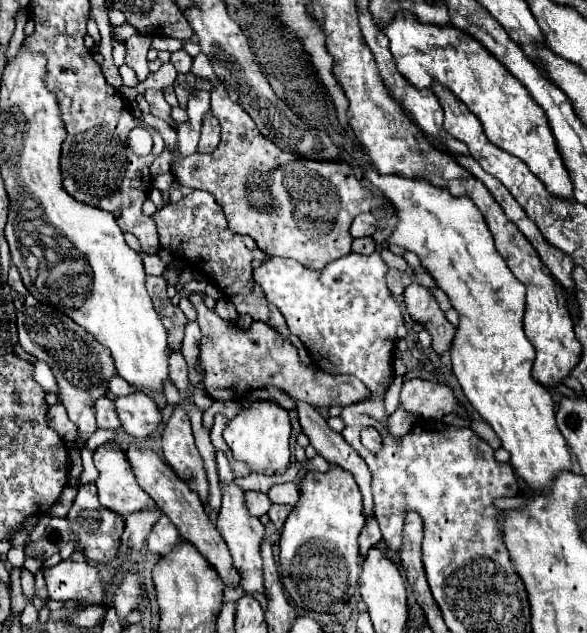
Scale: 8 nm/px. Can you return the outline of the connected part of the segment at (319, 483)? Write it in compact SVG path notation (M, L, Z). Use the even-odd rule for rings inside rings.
M335 464L327 472L305 472L299 500L281 530L281 574L293 602L303 610L335 614L345 608L359 584L357 538L365 526L363 498L351 476Z

